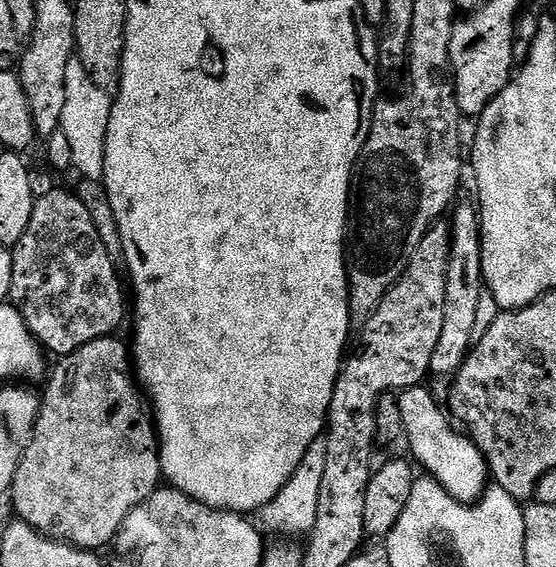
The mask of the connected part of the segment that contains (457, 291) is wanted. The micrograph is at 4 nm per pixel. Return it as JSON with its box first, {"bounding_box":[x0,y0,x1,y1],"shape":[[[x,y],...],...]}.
{"bounding_box":[430,203,485,377],"shape":[[[461,203],[450,212],[451,219],[449,215],[451,248],[449,249],[447,276],[445,277],[445,321],[441,321],[441,338],[437,340],[437,349],[433,349],[433,361],[430,369],[432,376],[454,377],[461,369],[477,335],[475,326],[479,323],[479,306],[483,303],[483,295],[485,299],[479,212],[472,204],[470,207],[467,203]]]}

